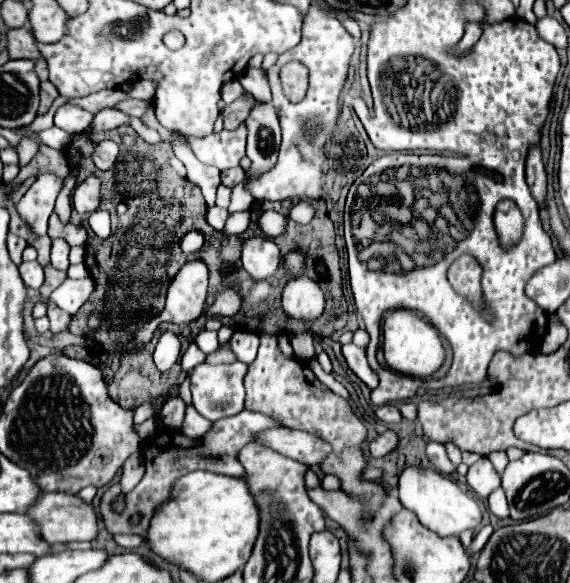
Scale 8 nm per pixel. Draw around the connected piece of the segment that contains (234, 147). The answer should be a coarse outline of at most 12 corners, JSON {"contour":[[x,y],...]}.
{"contour":[[246,125],[188,137],[204,165],[220,171],[246,157]]}

